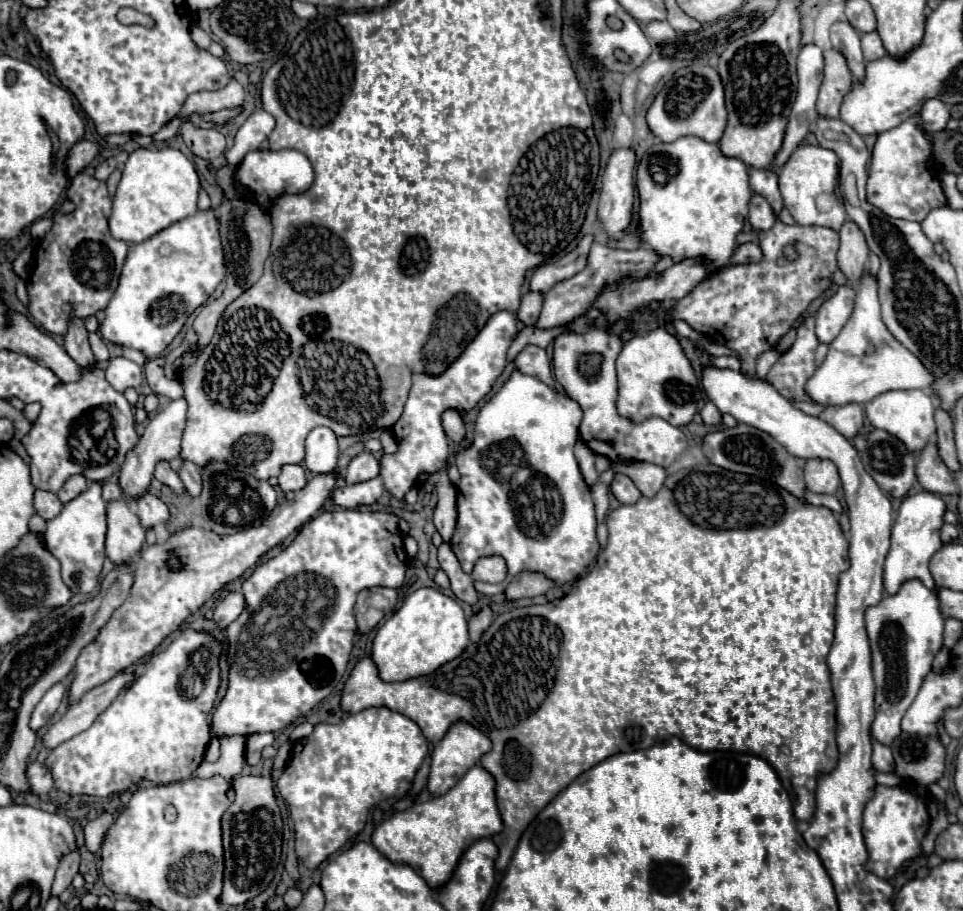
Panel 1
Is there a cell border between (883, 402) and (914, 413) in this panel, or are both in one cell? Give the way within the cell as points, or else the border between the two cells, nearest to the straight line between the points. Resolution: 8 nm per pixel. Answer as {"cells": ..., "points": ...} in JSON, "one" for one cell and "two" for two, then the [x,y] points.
{"cells":"one","points":[[899,407]]}

